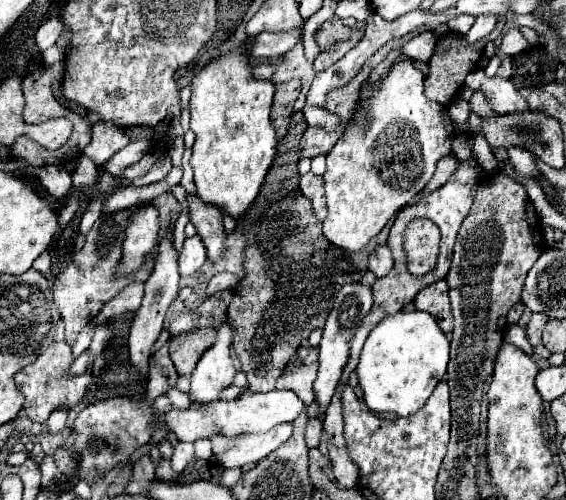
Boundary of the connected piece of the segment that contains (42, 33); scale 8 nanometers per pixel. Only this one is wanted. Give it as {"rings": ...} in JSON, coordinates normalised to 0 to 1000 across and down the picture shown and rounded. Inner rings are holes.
{"rings":[[[88,34],[88,38],[64,62],[64,70],[60,70],[67,94],[71,94],[74,102],[85,98],[85,94],[92,94],[92,90],[99,86],[99,78],[106,74],[110,58],[113,58],[110,38],[106,38],[106,34]]]}

